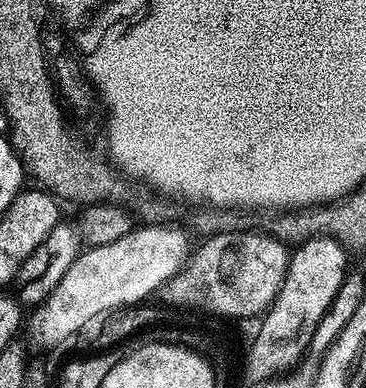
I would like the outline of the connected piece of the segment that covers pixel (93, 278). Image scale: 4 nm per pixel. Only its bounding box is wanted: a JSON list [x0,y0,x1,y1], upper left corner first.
[24,223,192,348]

